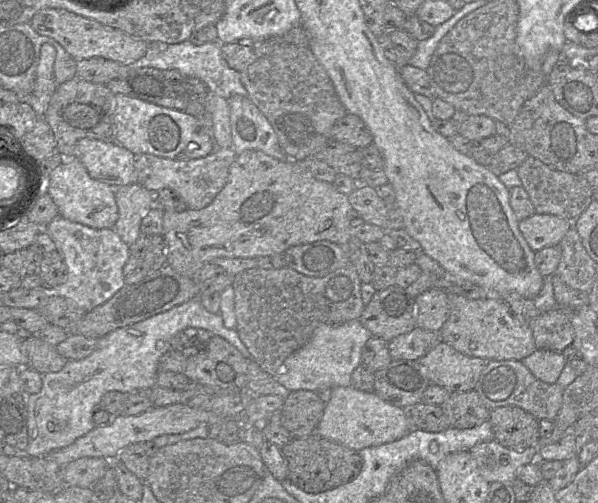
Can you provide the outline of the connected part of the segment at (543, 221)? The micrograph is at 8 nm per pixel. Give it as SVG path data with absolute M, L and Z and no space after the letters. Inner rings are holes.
M539 213L519 222L519 230L534 251L559 244L572 226L571 220Z

